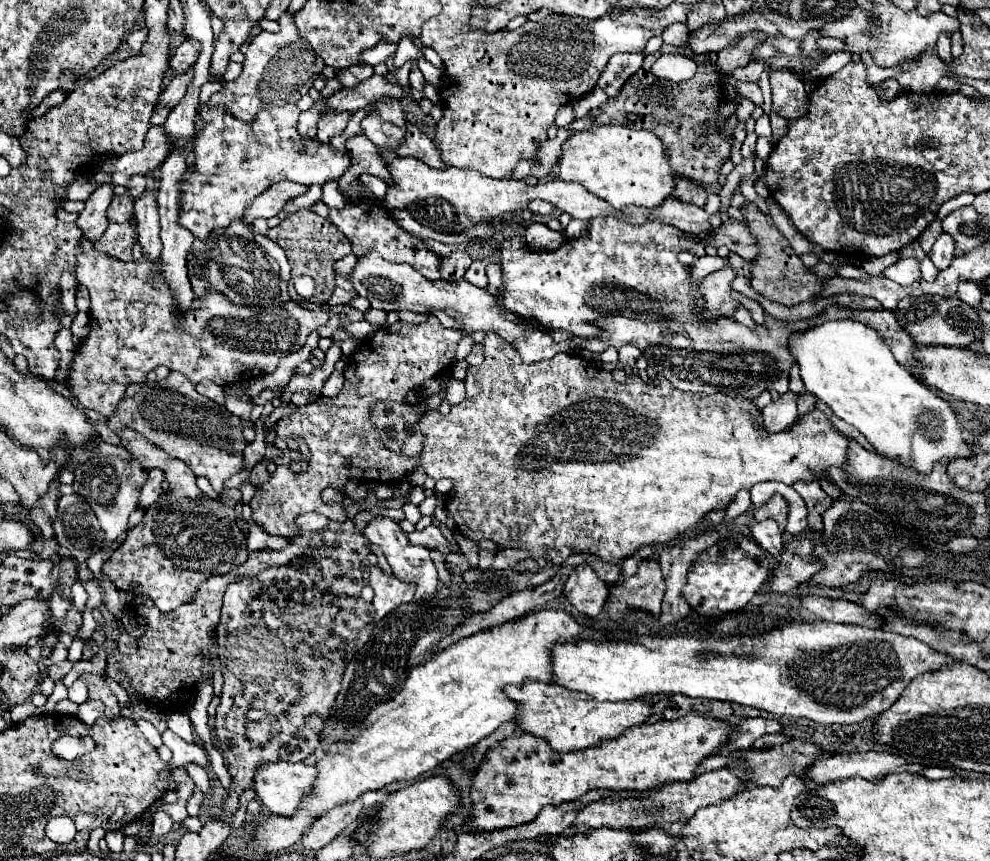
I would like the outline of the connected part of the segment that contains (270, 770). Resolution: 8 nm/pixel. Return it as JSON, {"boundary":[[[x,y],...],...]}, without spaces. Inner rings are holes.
{"boundary":[[[265,762],[259,764],[253,776],[253,788],[257,798],[273,812],[281,816],[293,816],[305,792],[313,788],[315,766],[305,766],[303,762]]]}

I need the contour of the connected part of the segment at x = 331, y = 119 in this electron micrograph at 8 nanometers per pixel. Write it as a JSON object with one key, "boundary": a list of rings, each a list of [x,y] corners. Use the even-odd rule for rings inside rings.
{"boundary":[[[339,112],[339,114],[325,114],[317,122],[317,140],[321,144],[327,144],[335,134],[341,134],[343,128],[347,128],[347,122],[351,118],[351,112]]]}

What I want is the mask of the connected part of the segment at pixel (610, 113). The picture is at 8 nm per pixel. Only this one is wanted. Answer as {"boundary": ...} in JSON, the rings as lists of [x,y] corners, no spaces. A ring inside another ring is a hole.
{"boundary":[[[685,48],[685,52],[689,52],[689,58],[693,58],[697,62],[697,74],[687,80],[687,82],[665,82],[659,80],[651,74],[651,64],[661,56],[661,52],[649,54],[645,56],[643,66],[637,70],[637,74],[633,74],[625,86],[621,88],[617,98],[607,100],[607,104],[603,104],[599,108],[599,116],[595,118],[595,124],[627,124],[631,128],[645,128],[649,132],[653,132],[655,136],[661,138],[663,148],[669,156],[669,166],[673,168],[673,172],[677,176],[685,176],[691,178],[699,184],[713,184],[719,178],[719,164],[721,160],[731,156],[731,146],[727,142],[721,142],[721,130],[717,128],[715,134],[705,134],[707,142],[701,146],[697,142],[697,136],[701,136],[701,126],[705,126],[707,122],[717,122],[717,102],[725,102],[725,84],[723,80],[715,74],[709,56],[701,54],[693,54],[689,48]],[[629,114],[635,114],[635,120],[627,120]]]}

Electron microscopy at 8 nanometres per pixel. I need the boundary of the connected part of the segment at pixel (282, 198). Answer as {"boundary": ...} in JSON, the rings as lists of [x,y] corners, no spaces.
{"boundary":[[[289,180],[277,182],[267,190],[267,194],[261,194],[255,198],[253,206],[249,206],[243,220],[247,224],[251,224],[255,218],[273,218],[281,212],[281,208],[285,206],[287,200],[305,194],[307,190],[309,190],[309,186],[305,186],[305,184],[297,184],[297,182],[289,182]]]}

